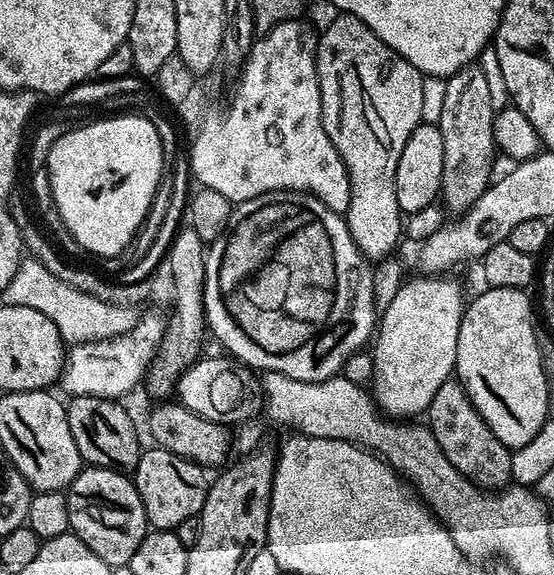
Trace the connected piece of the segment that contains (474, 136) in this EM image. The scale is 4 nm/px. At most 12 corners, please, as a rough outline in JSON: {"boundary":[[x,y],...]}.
{"boundary":[[447,76],[440,195],[460,213],[493,182],[492,83]]}

